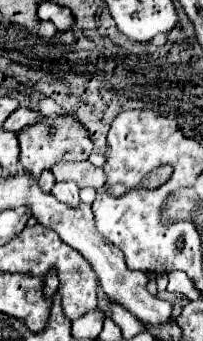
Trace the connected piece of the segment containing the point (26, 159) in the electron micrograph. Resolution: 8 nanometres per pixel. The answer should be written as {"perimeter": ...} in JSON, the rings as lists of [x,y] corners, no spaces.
{"perimeter":[[[70,113],[58,119],[44,117],[40,123],[32,125],[30,131],[22,131],[18,135],[18,141],[20,141],[20,163],[36,179],[44,169],[50,169],[56,161],[86,161],[92,153],[92,141],[88,137],[86,127]]]}

